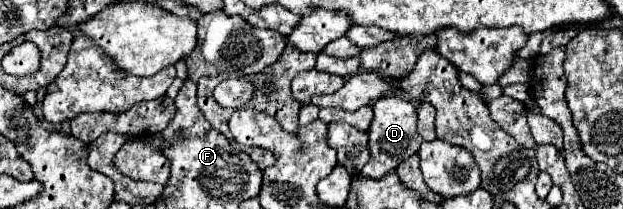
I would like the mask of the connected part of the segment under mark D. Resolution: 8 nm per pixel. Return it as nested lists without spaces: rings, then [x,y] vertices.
[[[388,96],[388,98],[376,100],[372,108],[374,108],[374,120],[368,130],[372,156],[360,174],[376,180],[388,174],[390,170],[398,168],[398,164],[410,158],[412,154],[416,154],[422,144],[422,136],[416,132],[416,106],[412,102],[396,98],[396,96]]]

